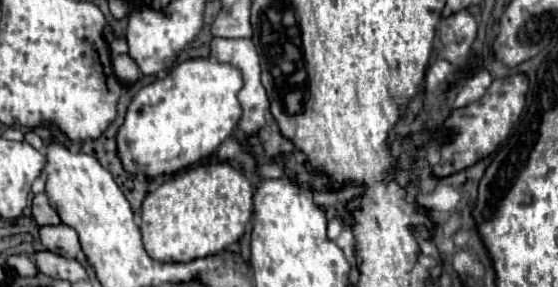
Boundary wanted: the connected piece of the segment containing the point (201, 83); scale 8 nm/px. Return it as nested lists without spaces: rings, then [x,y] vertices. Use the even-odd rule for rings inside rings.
[[[212,57],[190,59],[176,65],[168,73],[168,79],[170,81],[154,81],[136,93],[136,97],[128,105],[124,123],[116,133],[118,157],[122,161],[122,167],[132,175],[136,173],[144,173],[146,177],[170,175],[184,167],[200,163],[202,159],[210,157],[226,137],[232,135],[232,131],[240,121],[242,109],[236,95],[242,89],[242,75],[236,67],[220,63]]]

